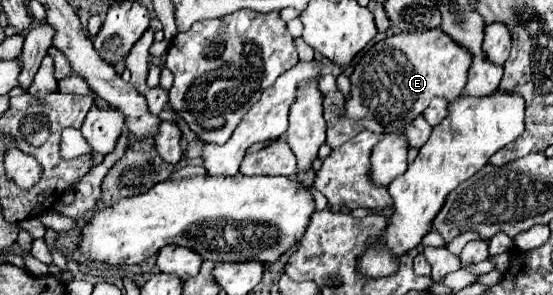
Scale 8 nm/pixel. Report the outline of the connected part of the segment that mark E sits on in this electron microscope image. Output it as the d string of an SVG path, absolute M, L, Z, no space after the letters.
M442 29L422 33L398 33L378 41L356 65L350 81L352 95L346 101L346 117L376 119L380 125L402 129L424 113L434 97L454 101L462 95L472 65L472 53L448 37Z

